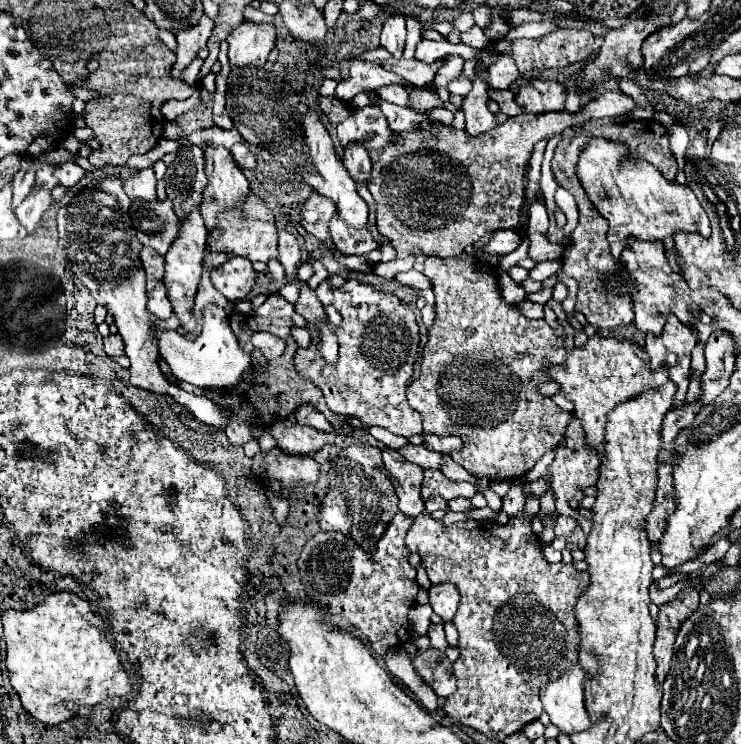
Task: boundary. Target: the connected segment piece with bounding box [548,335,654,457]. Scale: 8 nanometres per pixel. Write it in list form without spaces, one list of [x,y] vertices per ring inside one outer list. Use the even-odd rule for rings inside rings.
[[[588,337],[584,347],[576,347],[562,365],[548,369],[550,381],[560,385],[560,393],[574,403],[574,415],[582,421],[586,431],[588,445],[592,445],[600,457],[604,449],[604,427],[606,427],[606,413],[612,411],[618,403],[624,403],[642,391],[654,387],[652,385],[652,371],[650,371],[650,357],[648,353],[628,339],[616,337]]]

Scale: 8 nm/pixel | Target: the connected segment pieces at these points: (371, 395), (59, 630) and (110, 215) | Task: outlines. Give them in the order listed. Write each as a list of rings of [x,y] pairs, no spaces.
[[[348,279],[342,287],[334,289],[332,305],[342,315],[342,325],[334,327],[334,333],[338,337],[338,361],[328,363],[322,357],[320,347],[318,347],[320,326],[308,322],[306,323],[306,329],[310,331],[312,341],[310,341],[308,347],[298,347],[296,349],[296,353],[294,353],[296,371],[302,377],[310,379],[322,391],[330,411],[334,411],[338,415],[344,415],[344,417],[356,417],[368,427],[372,427],[372,425],[384,427],[384,429],[388,429],[396,435],[402,435],[402,437],[422,435],[422,415],[416,409],[412,409],[406,401],[406,385],[412,380],[416,358],[418,352],[420,352],[420,329],[417,321],[421,317],[419,317],[418,312],[416,319],[414,311],[408,307],[408,303],[404,303],[396,295],[382,293],[374,285],[362,283],[358,279]]]
[[[54,593],[54,595],[50,595],[44,603],[36,605],[36,607],[30,609],[30,611],[14,611],[14,609],[6,611],[6,613],[2,615],[2,623],[4,623],[6,651],[8,651],[8,655],[6,655],[6,667],[8,667],[8,671],[10,671],[12,689],[14,689],[16,695],[20,697],[22,707],[24,707],[32,717],[36,717],[38,721],[42,721],[42,723],[46,723],[46,725],[58,725],[58,723],[62,723],[62,721],[68,721],[68,719],[76,717],[82,707],[92,707],[92,705],[96,705],[96,703],[102,703],[102,701],[108,699],[108,697],[124,697],[124,695],[128,695],[128,693],[132,691],[130,675],[128,675],[128,671],[124,669],[124,665],[122,665],[118,653],[114,651],[112,643],[110,643],[108,637],[106,637],[106,625],[104,625],[104,621],[100,619],[98,613],[92,611],[88,599],[84,599],[84,597],[80,597],[80,595],[74,595],[74,593]]]
[[[118,175],[94,177],[86,187],[82,187],[68,205],[62,205],[56,213],[60,251],[72,259],[70,269],[76,277],[90,289],[98,305],[112,311],[118,333],[124,341],[124,353],[130,359],[130,383],[154,393],[168,393],[170,383],[160,373],[158,367],[158,343],[150,335],[152,325],[165,329],[177,329],[180,321],[176,315],[162,322],[146,311],[146,281],[144,269],[138,259],[142,243],[132,231],[132,221],[128,215],[130,199],[122,189],[122,179]]]

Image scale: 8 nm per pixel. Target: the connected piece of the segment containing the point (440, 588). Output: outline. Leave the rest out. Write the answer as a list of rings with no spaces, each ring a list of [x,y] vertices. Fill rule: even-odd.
[[[438,583],[428,589],[430,593],[430,605],[434,613],[438,613],[444,621],[452,621],[452,617],[458,611],[460,593],[456,591],[454,583]]]

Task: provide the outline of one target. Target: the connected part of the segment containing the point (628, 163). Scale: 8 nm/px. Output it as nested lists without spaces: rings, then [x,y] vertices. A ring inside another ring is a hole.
[[[590,139],[578,157],[576,175],[588,193],[594,207],[608,219],[608,241],[614,259],[620,257],[626,237],[632,235],[644,241],[662,241],[676,231],[700,231],[710,237],[710,221],[690,187],[672,183],[648,161],[632,159],[628,145],[612,143],[608,139]],[[700,221],[700,227],[694,227]]]

